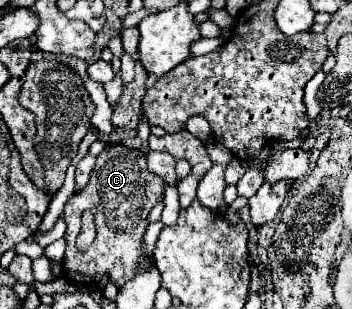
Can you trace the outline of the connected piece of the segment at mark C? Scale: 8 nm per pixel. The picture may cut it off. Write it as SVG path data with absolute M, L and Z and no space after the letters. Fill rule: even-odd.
M123 142L107 144L105 150L97 156L97 164L93 168L89 184L81 192L73 194L63 208L63 218L67 224L63 236L67 242L65 258L61 264L63 276L77 286L85 286L99 282L107 274L109 280L121 288L135 274L151 268L153 264L137 266L141 258L139 248L147 230L147 216L151 208L163 200L163 192L165 182L161 182L161 178L157 178L157 174L149 172L147 168L147 152L127 148ZM83 210L91 210L95 214L97 236L85 252L79 252L75 240L81 230L80 218Z

